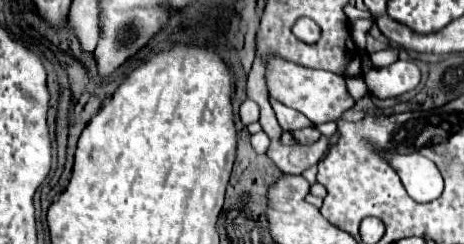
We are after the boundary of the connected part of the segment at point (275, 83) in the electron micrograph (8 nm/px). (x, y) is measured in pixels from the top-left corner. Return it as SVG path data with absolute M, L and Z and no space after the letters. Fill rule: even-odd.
M266 56L264 62L266 62L266 86L268 86L270 98L306 114L306 118L312 120L314 124L338 120L346 110L354 106L354 100L346 90L344 76L292 64L288 60L282 60L280 56L274 56L274 58Z

